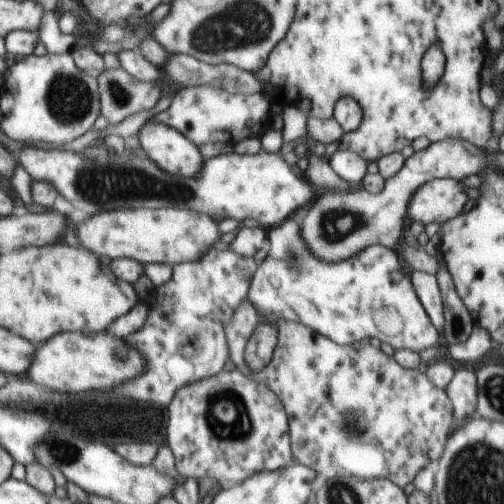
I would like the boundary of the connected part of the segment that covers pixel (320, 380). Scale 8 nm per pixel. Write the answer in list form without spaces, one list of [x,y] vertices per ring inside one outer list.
[[[249,295],[233,312],[229,315],[229,320],[223,324],[223,330],[226,331],[227,347],[230,352],[230,359],[233,362],[235,369],[240,372],[244,372],[247,376],[251,376],[255,379],[255,382],[267,382],[267,388],[269,390],[275,390],[275,394],[279,394],[279,398],[283,398],[283,406],[287,413],[287,422],[290,422],[290,439],[291,439],[291,454],[293,462],[301,464],[301,466],[307,466],[311,470],[315,471],[315,474],[321,474],[326,479],[333,478],[359,478],[359,480],[369,479],[387,479],[395,486],[403,487],[407,482],[413,480],[413,476],[417,474],[425,466],[429,466],[438,460],[437,456],[441,454],[441,448],[443,448],[443,440],[451,428],[451,418],[453,418],[453,407],[450,403],[450,397],[446,394],[444,389],[436,387],[434,383],[426,377],[423,369],[407,370],[400,363],[395,362],[392,356],[387,356],[380,349],[371,346],[368,342],[360,342],[359,344],[349,346],[339,346],[336,342],[331,342],[331,339],[325,338],[318,331],[311,330],[303,324],[297,324],[297,322],[285,322],[285,320],[269,320],[269,324],[277,330],[278,341],[275,343],[274,353],[271,355],[271,360],[265,368],[257,370],[257,372],[251,372],[247,368],[247,364],[243,360],[243,354],[245,346],[251,338],[251,332],[253,328],[263,322],[263,318],[257,314],[257,310],[251,306]]]

